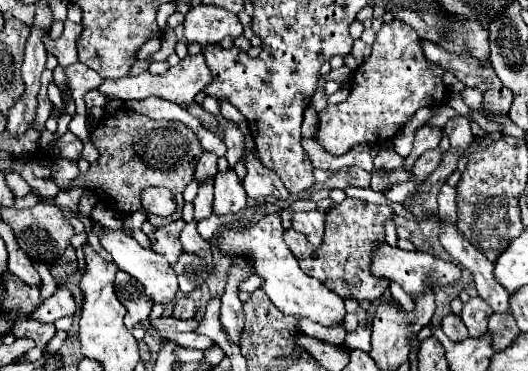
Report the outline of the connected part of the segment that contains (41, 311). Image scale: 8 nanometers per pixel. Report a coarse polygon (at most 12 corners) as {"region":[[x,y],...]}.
{"region":[[57,289],[29,319],[55,323],[75,313],[73,295]]}

